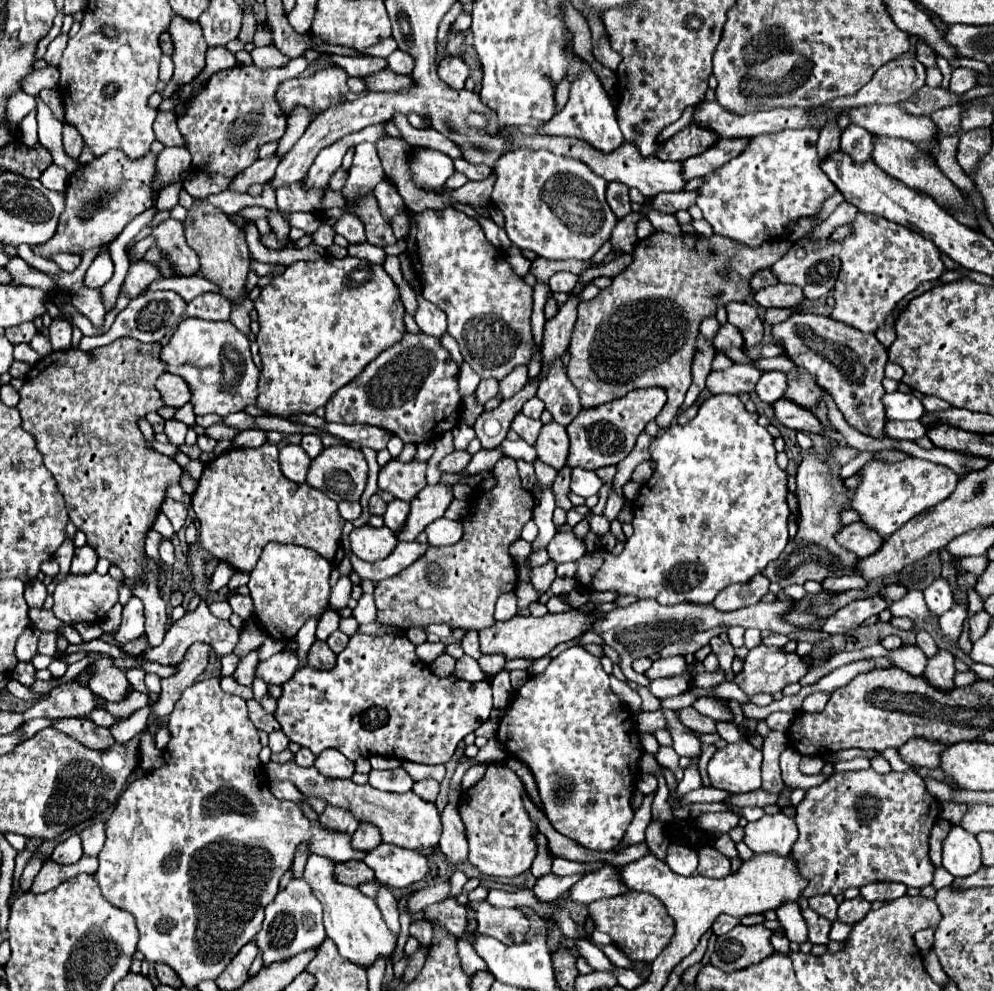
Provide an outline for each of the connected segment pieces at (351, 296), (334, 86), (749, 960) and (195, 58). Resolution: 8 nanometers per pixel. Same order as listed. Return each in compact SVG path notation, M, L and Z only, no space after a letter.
M326 255L314 263L298 261L286 267L282 275L262 287L258 299L254 301L254 309L258 311L260 323L256 341L262 359L256 405L278 417L314 413L318 407L324 407L334 391L356 379L362 369L380 355L380 351L398 343L406 331L402 323L406 311L394 281L382 267L356 257L334 259Z
M326 67L308 79L286 79L280 83L276 99L284 113L290 113L290 109L296 105L304 105L314 113L322 113L326 107L346 101L342 99L342 93L348 91L346 79L348 75L342 67Z
M738 925L732 931L716 937L714 951L708 957L708 963L726 973L754 965L774 953L770 945L770 935L772 931L764 925Z
M172 17L170 35L174 39L174 75L162 91L163 99L170 97L178 87L190 83L204 69L204 55L208 47L202 39L202 29L198 21L186 23L186 19Z

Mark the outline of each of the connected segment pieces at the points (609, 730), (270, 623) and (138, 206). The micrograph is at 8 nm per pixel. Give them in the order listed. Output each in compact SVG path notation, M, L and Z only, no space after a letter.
M570 647L562 651L544 673L530 677L506 707L496 733L498 741L524 761L536 779L544 813L552 827L576 841L578 845L594 851L612 851L624 837L634 811L630 797L638 777L638 763L642 759L642 743L634 727L632 715L622 707L620 699L610 689L610 679L604 673L600 659L590 655L584 647Z
M268 543L258 567L250 573L248 589L256 607L254 615L264 623L266 633L274 639L290 641L308 617L324 613L330 595L330 565L306 547Z
M108 151L92 163L80 165L68 179L66 209L60 215L54 239L42 247L34 247L34 253L40 257L52 257L58 253L82 253L112 243L136 215L154 205L154 175L156 155L152 151L140 159L130 159L122 151Z

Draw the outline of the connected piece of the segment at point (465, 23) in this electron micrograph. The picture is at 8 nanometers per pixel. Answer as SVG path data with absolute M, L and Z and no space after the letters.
M461 12L457 19L452 23L449 32L463 32L469 29L471 26L472 17L471 14Z

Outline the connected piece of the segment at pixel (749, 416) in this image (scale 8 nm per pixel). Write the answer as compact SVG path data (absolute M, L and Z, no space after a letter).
M714 395L702 403L690 423L670 425L650 447L656 469L632 503L634 533L624 543L622 555L614 557L606 549L586 553L578 561L578 583L592 591L618 591L676 605L684 601L712 603L724 587L762 573L788 543L786 473L776 465L772 441L766 427L758 425L758 413L748 413L736 395Z

